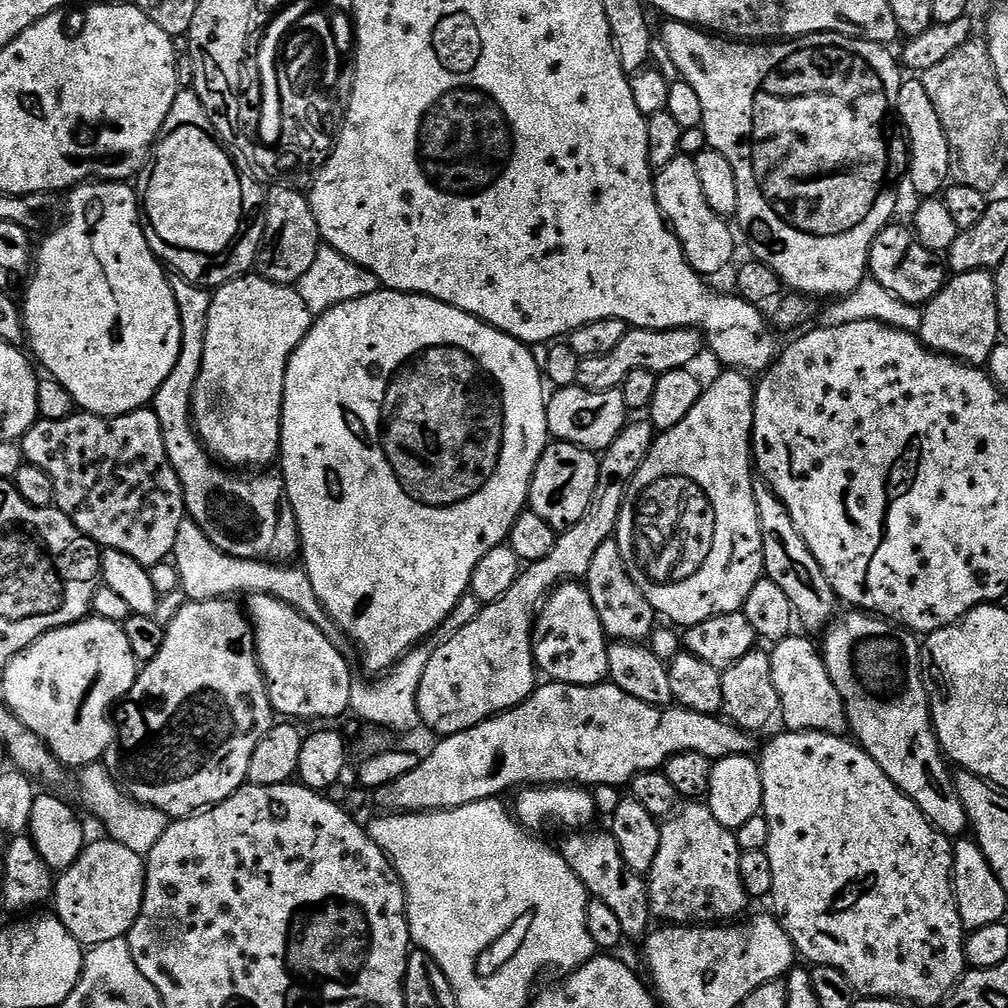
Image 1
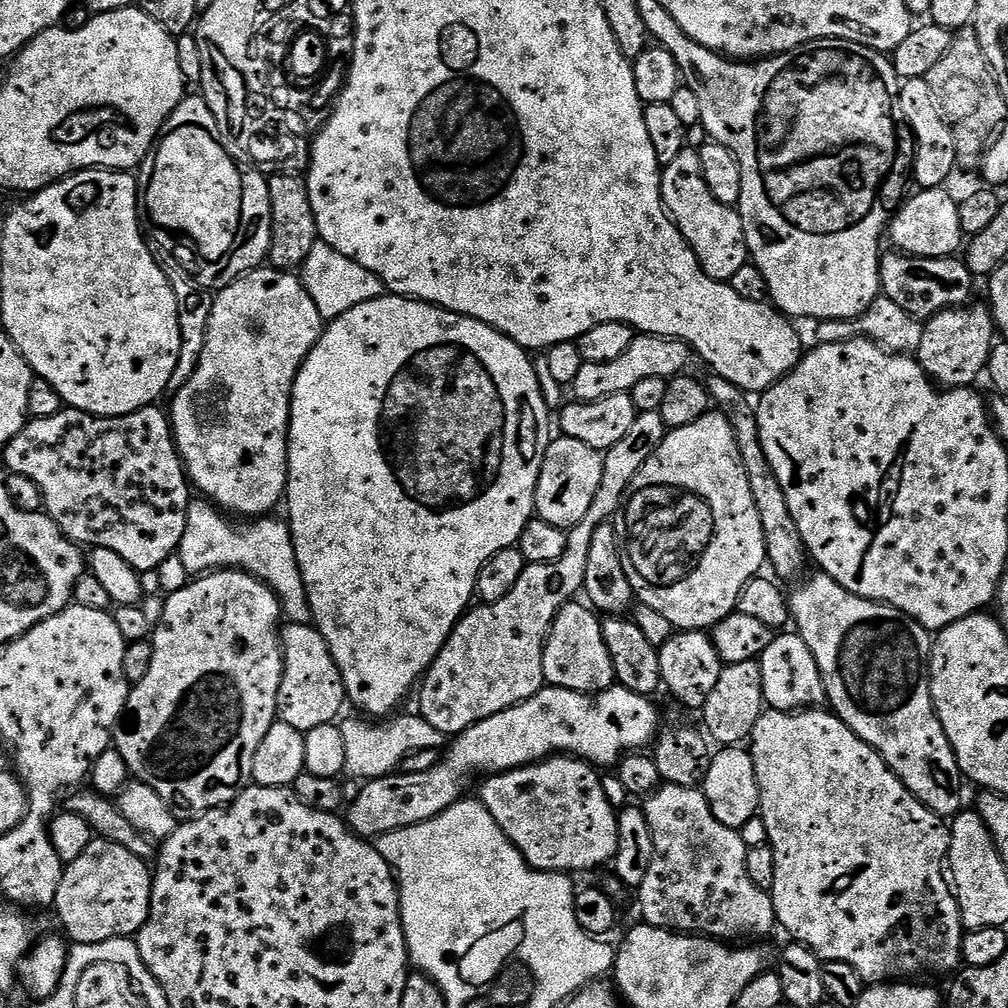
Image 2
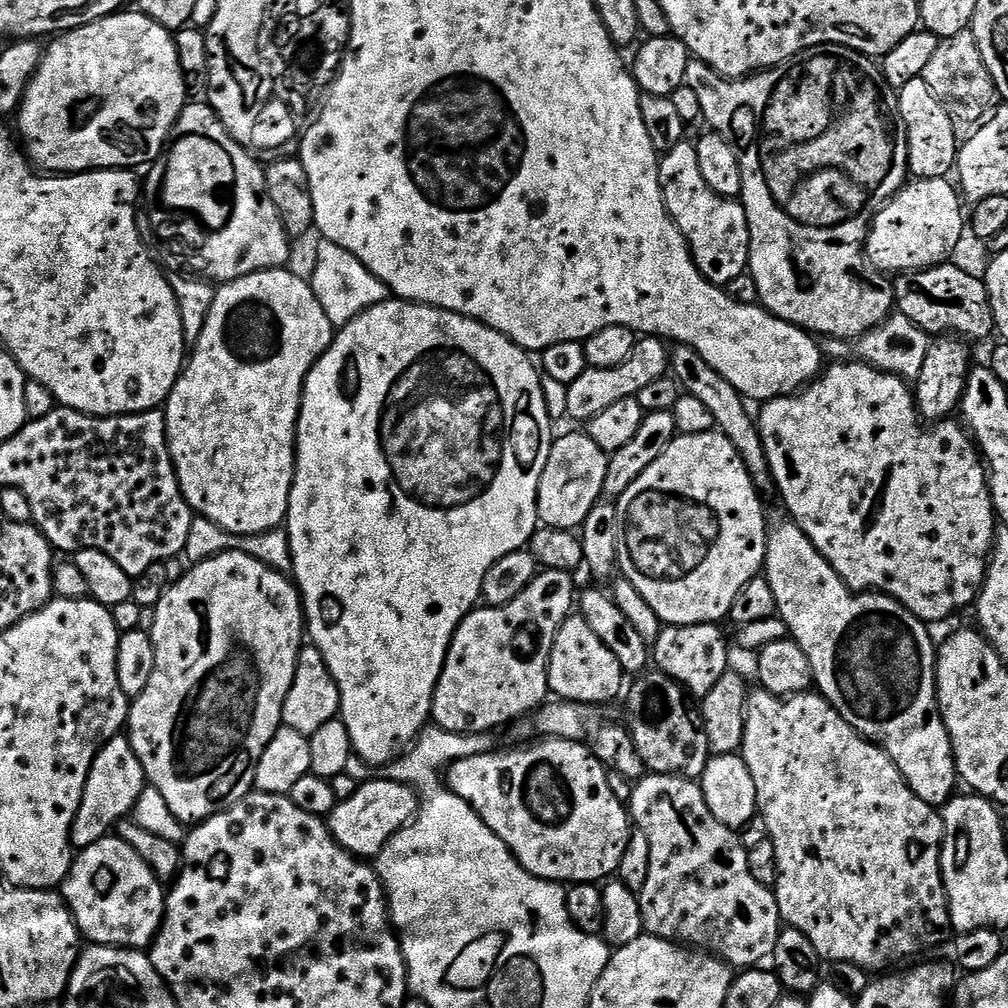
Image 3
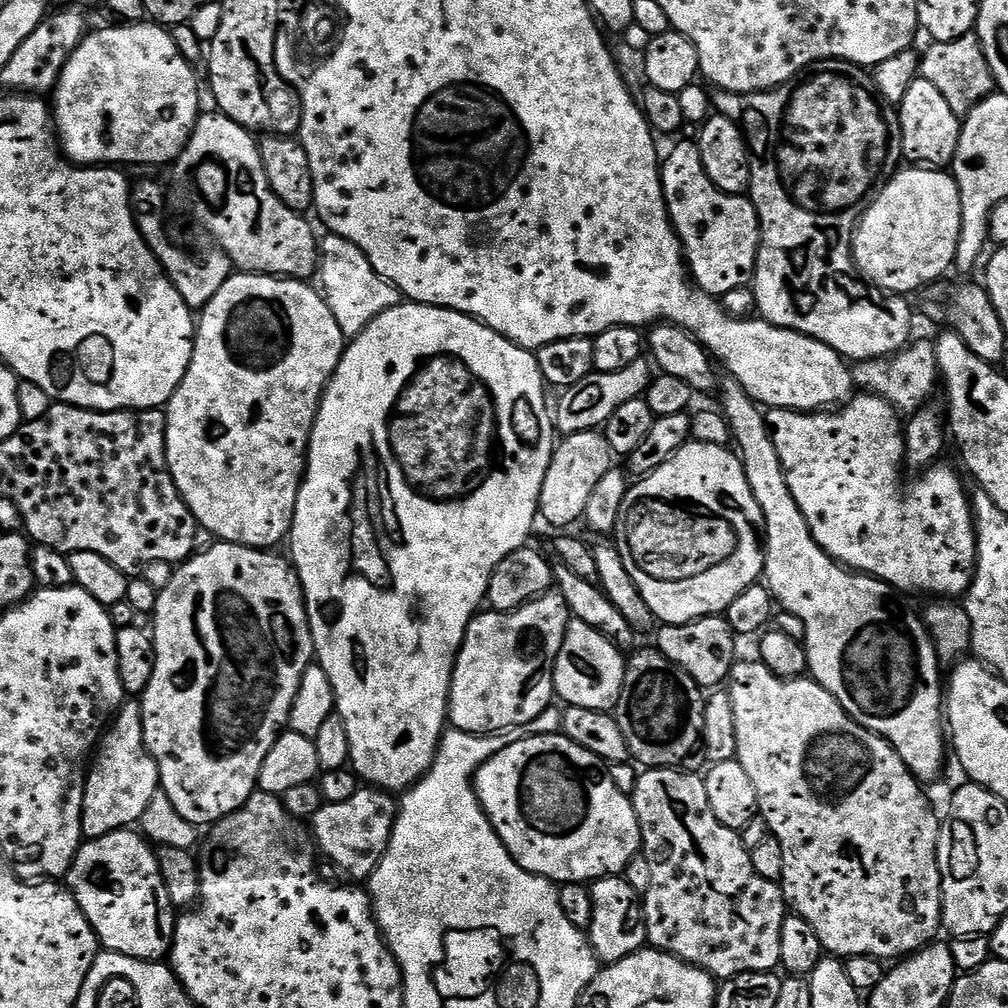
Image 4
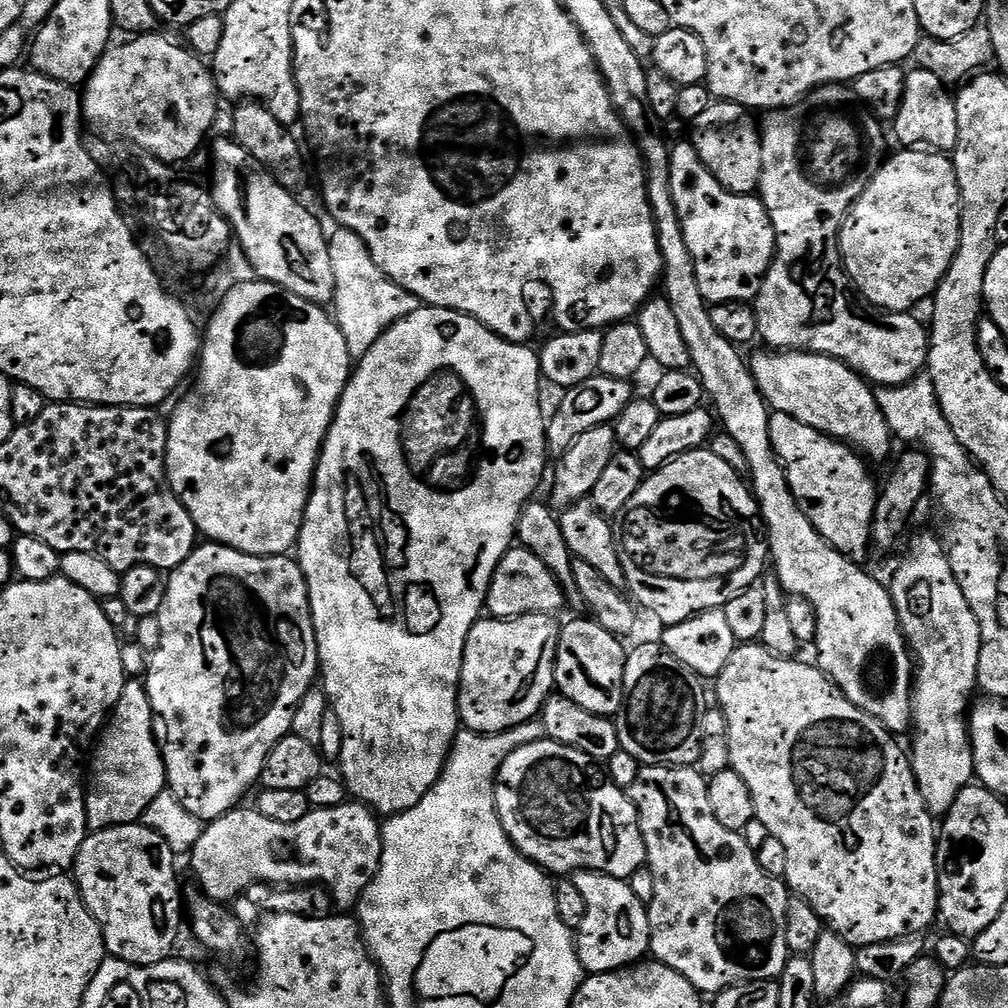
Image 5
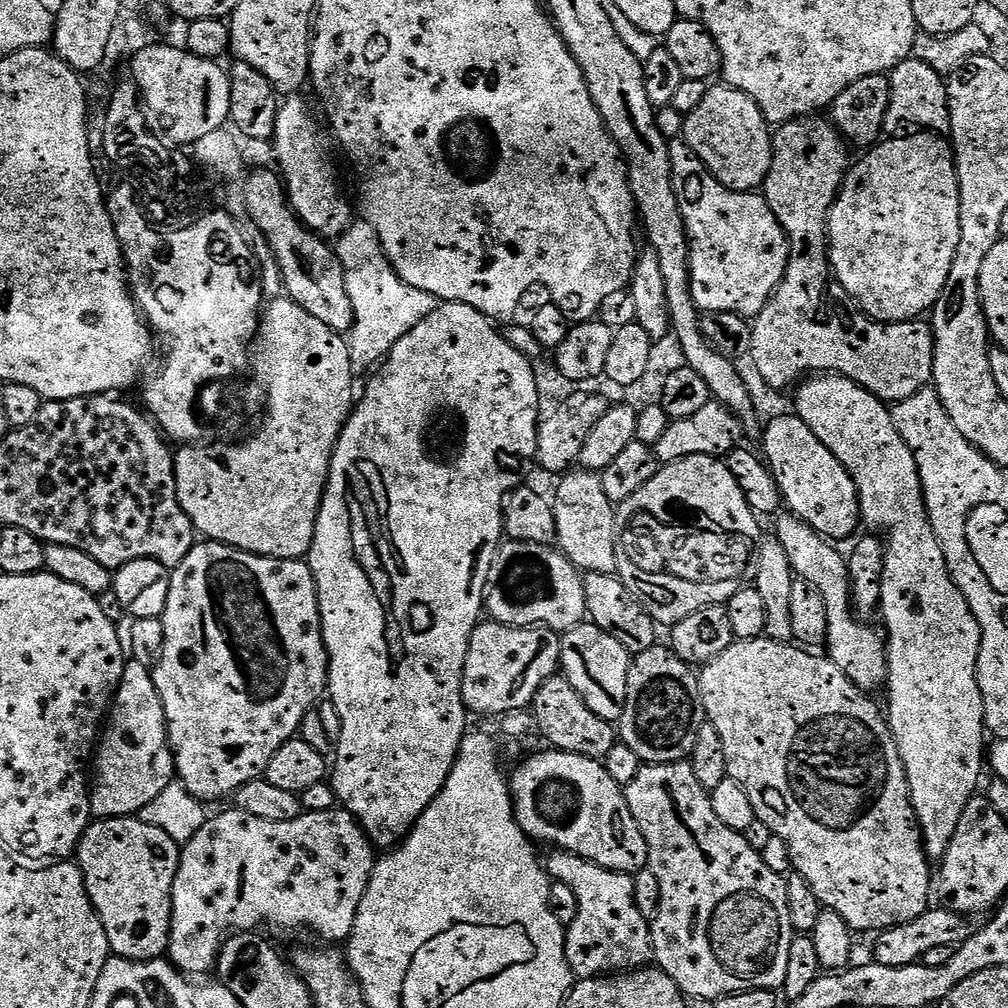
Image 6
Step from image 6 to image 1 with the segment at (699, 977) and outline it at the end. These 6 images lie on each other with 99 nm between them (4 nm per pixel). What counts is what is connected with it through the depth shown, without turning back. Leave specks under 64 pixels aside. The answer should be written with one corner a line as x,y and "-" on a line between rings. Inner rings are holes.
688,802
675,814
660,824
658,858
646,874
652,915
657,921
672,926
716,926
721,922
732,922
744,907
750,903
748,891
742,886
740,877
740,847
736,833
722,826
718,818
709,810
707,803

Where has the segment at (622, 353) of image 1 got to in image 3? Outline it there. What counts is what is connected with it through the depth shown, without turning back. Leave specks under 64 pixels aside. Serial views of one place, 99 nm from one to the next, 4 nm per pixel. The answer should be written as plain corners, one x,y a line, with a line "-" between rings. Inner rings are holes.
644,336
637,339
634,350
630,350
630,358
613,368
590,368
585,370
578,382
567,385
564,396
564,408
572,420
587,422
593,420
606,406
614,406
614,402
622,402
622,398
636,396
642,386
655,382
658,378
669,375
670,348
658,336

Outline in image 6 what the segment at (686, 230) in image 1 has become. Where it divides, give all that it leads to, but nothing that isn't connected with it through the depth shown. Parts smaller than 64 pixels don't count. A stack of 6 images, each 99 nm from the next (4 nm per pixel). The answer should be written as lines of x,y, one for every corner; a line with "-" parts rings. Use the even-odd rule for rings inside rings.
673,139
668,145
668,153
672,159
672,182
674,190
676,191
676,198
678,206
682,210
682,218
684,225
688,231
688,249
692,252
690,258
690,270
692,271
692,297
696,303
696,307
700,309
701,313
705,312
729,312
730,314
738,314
739,316
746,316
755,318
759,316
760,312
770,302
770,298
776,292
776,287
784,280
786,274
786,266
788,265
788,257
790,255
790,245
788,236
784,232
780,220
772,213
767,200
763,195
756,192
735,192
726,186
722,186
722,182
718,182
718,178
714,178
714,174
706,167
701,160
694,154
694,150
690,150
690,146
685,144
683,139

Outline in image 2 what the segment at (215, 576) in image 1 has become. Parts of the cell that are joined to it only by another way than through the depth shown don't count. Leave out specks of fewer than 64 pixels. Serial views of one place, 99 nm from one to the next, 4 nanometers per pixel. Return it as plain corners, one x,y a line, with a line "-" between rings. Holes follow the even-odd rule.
189,499
186,510
186,534
182,534
178,553
189,577
202,576
213,570
251,572
275,590
276,597
280,599
280,609
291,623
311,625
312,607
296,561
291,523
284,518
260,518
253,523
256,524
253,528
244,528
239,532
238,529
231,528
223,518
225,519
207,499

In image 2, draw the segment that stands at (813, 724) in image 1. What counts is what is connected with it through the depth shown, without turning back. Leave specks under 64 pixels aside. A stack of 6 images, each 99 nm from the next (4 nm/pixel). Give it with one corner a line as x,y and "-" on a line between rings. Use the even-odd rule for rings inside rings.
784,634
773,635
770,646
766,646
758,661
765,705
773,712
799,712
823,705
826,700
824,683
818,670
818,662
814,662
814,654
810,654
798,634
780,635

